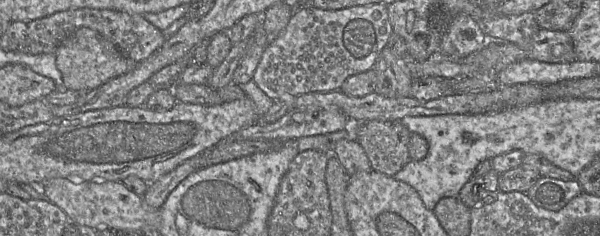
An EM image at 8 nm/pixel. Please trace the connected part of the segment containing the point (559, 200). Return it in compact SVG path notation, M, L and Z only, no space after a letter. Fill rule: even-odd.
M541 176L526 194L537 206L559 211L581 192L581 186L576 179L560 180Z

